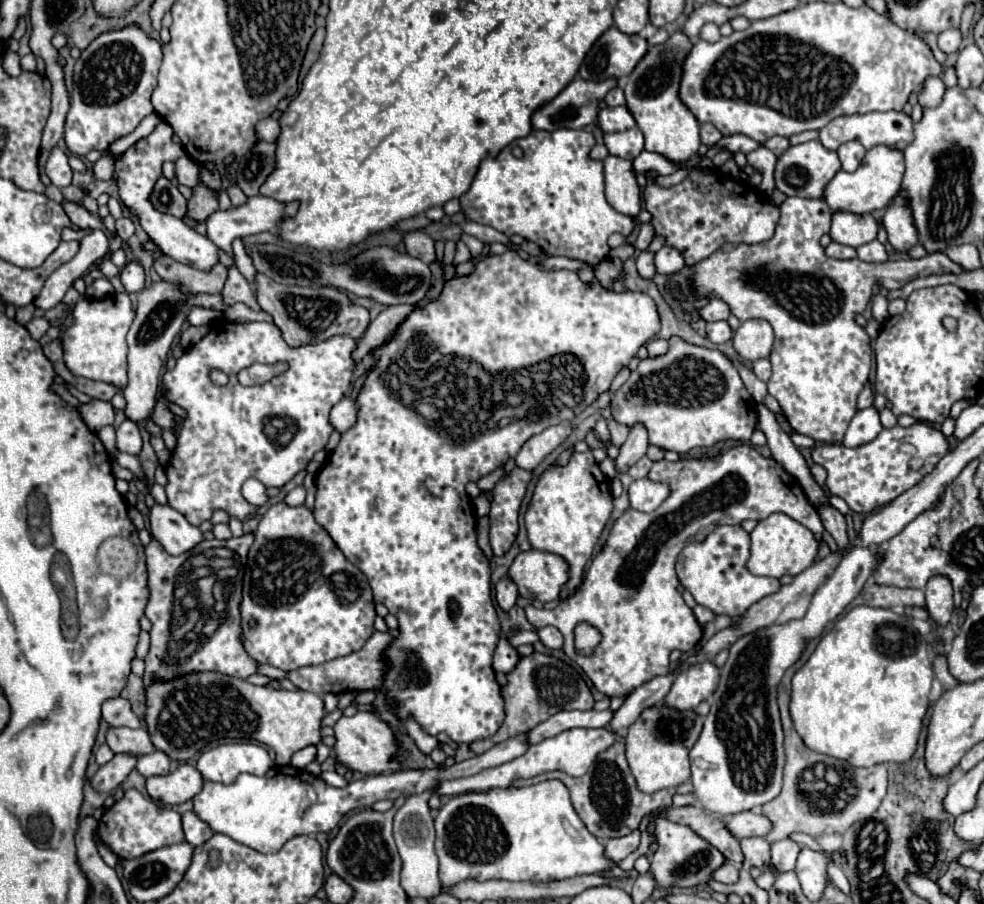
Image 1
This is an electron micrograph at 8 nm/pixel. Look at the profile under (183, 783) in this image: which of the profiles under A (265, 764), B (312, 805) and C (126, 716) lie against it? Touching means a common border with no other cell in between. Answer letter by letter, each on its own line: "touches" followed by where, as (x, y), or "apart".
A: touches (198, 771)
B: touches (198, 791)
C: apart

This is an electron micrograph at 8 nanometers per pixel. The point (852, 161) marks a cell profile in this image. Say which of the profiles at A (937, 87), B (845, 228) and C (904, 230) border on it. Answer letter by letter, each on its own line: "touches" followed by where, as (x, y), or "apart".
A: apart
B: apart
C: apart

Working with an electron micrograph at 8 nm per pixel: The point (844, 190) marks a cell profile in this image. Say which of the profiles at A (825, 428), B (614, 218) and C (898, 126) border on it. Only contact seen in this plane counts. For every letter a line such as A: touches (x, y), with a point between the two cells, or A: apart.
A: touches (827, 205)
B: apart
C: touches (886, 145)

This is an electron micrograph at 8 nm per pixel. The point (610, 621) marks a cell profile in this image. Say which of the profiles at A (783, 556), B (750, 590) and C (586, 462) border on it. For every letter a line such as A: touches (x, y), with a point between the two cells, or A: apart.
A: touches (792, 519)
B: touches (697, 541)
C: touches (575, 592)

